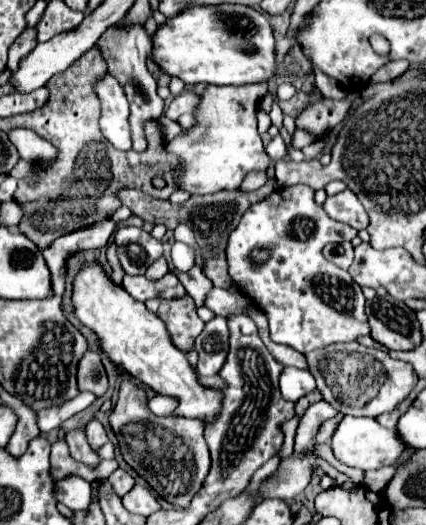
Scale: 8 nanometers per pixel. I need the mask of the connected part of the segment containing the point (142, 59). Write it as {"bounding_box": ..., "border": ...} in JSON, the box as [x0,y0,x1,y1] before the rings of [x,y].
{"bounding_box":[96,22,164,152],"border":[[[118,22],[118,24],[112,24],[106,28],[106,32],[98,38],[96,42],[104,62],[106,62],[106,68],[108,68],[108,74],[114,76],[120,86],[124,88],[124,94],[130,102],[130,126],[132,126],[132,144],[134,144],[134,150],[142,152],[146,150],[146,140],[142,136],[142,124],[144,120],[156,120],[162,116],[164,112],[164,100],[158,96],[158,86],[156,86],[156,80],[152,78],[152,74],[148,72],[146,68],[146,60],[148,60],[148,54],[150,54],[150,36],[146,34],[144,26],[138,26],[138,24],[124,24],[124,22]]]}

